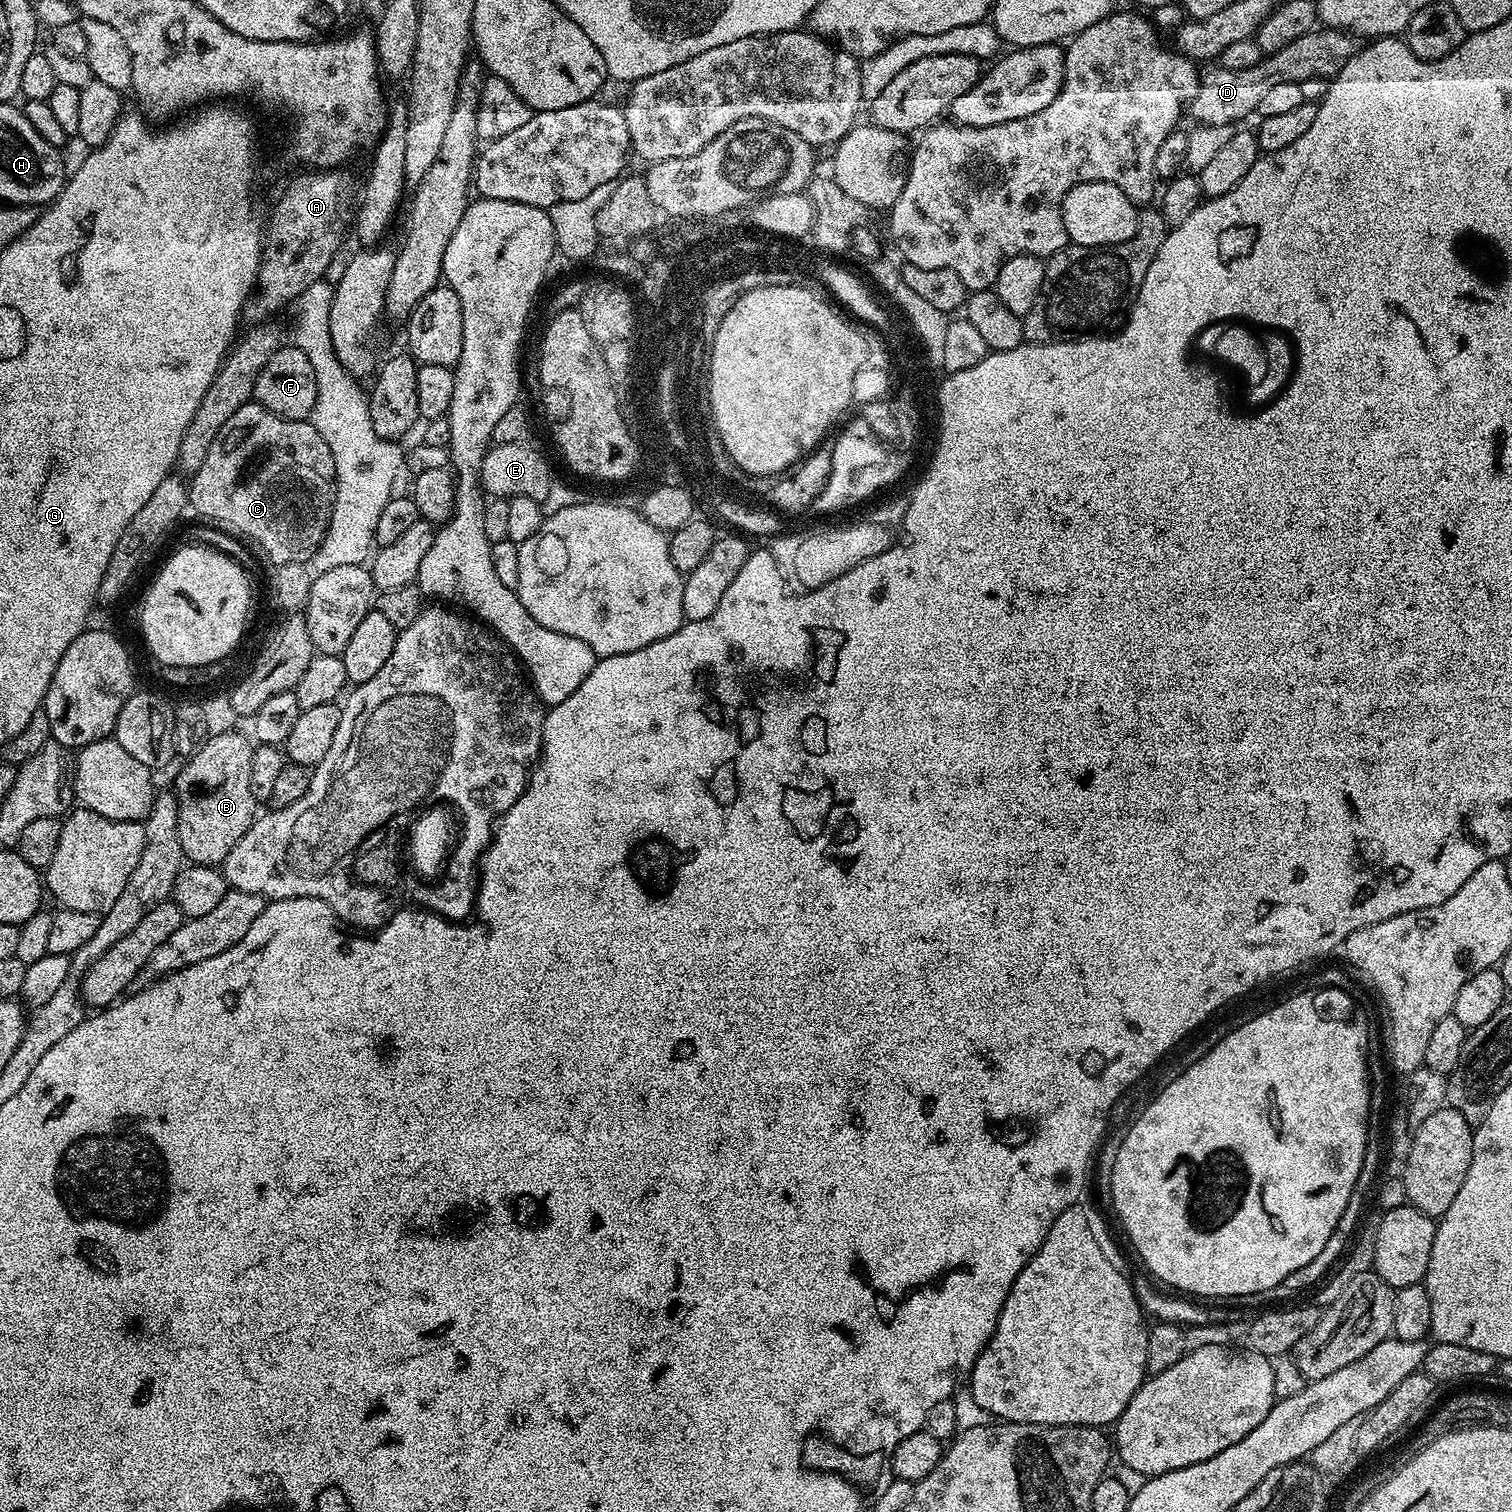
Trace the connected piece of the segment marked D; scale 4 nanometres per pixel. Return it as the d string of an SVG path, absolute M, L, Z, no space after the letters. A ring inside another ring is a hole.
M1339 28L1313 30L1302 34L1302 38L1294 38L1290 46L1282 46L1282 50L1267 53L1256 65L1249 69L1232 70L1221 66L1212 66L1200 77L1198 92L1190 105L1190 116L1196 119L1197 125L1232 126L1235 120L1244 120L1255 113L1256 100L1270 90L1270 86L1278 86L1278 82L1294 82L1301 84L1306 78L1322 78L1328 80L1336 76L1350 58L1360 51L1361 41L1351 32Z

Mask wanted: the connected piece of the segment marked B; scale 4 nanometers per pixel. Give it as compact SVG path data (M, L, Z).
M220 732L209 735L208 739L187 757L188 760L180 768L180 773L176 776L176 788L174 787L174 795L176 797L176 805L178 806L178 838L182 838L182 850L184 851L185 861L194 864L206 864L209 866L223 865L226 854L230 854L230 850L234 850L234 846L238 842L238 838L242 838L242 834L246 834L246 830L252 828L252 822L258 815L258 802L252 793L250 786L250 762L252 761L253 741L247 735L244 736L240 732Z

